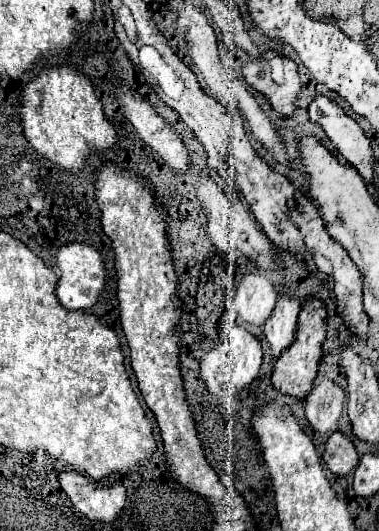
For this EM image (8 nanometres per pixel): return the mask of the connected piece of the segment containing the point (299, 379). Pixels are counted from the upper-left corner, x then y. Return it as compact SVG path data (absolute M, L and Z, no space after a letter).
M319 299L307 301L303 305L301 313L299 313L299 329L297 329L295 343L275 363L275 371L271 375L271 385L277 391L281 391L285 395L291 395L297 401L305 401L305 397L311 393L311 387L315 385L317 365L319 365L319 359L321 359L321 341L325 339L325 329L327 329L325 305Z

